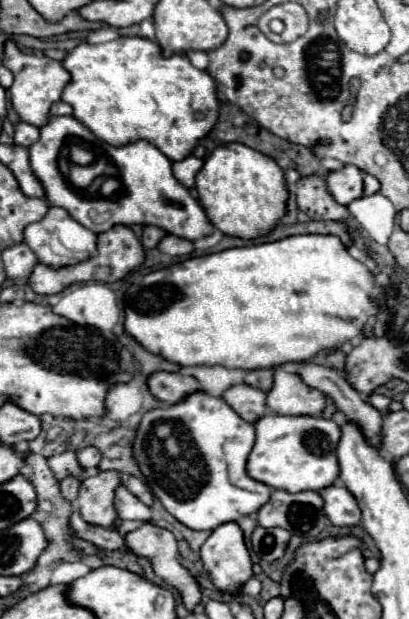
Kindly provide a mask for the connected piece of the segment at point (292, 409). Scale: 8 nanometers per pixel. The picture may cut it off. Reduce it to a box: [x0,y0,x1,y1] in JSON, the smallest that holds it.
[267,370,325,416]

